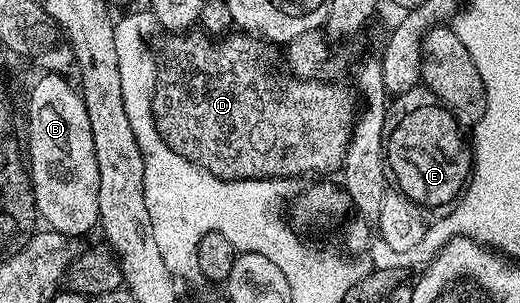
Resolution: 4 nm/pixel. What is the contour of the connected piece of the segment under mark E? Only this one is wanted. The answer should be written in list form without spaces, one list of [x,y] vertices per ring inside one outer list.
[[[419,103],[393,125],[385,137],[385,165],[399,192],[404,193],[414,205],[427,209],[454,202],[464,192],[471,176],[473,149],[468,138],[467,141],[463,138],[464,130],[451,110],[439,103]]]

